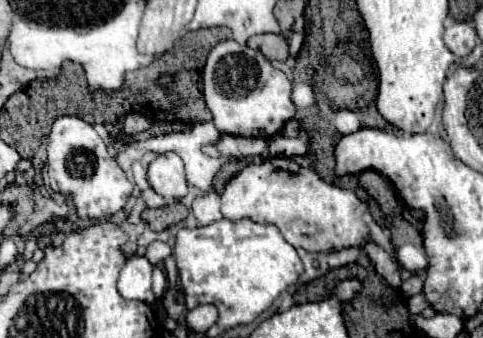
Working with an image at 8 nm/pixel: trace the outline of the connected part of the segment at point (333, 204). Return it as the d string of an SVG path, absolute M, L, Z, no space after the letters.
M284 157L244 167L222 191L222 215L226 219L252 219L260 225L276 225L290 245L312 253L362 247L368 241L368 227L362 223L364 211L366 205L352 191L324 183L312 167L300 167Z

